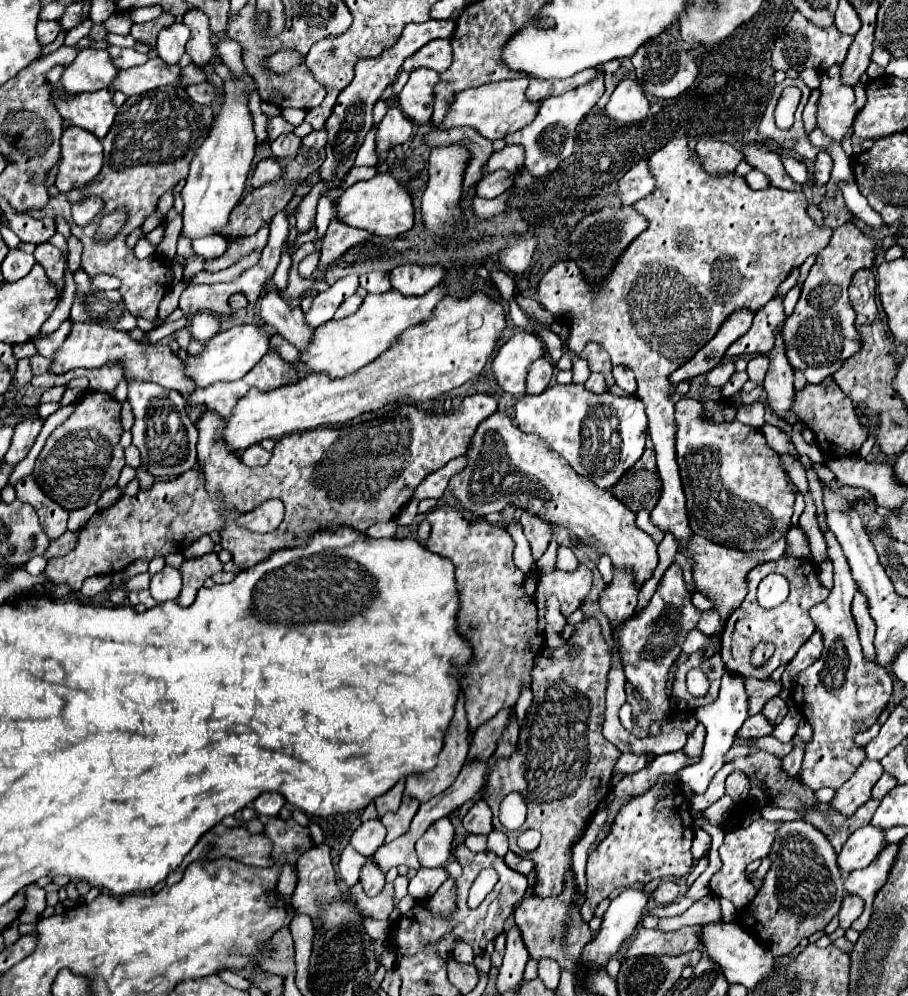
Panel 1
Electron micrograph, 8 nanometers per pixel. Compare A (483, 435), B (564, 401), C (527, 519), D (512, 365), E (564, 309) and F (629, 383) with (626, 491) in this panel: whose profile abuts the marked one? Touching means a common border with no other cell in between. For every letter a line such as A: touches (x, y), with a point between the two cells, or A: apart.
A: touches (620, 501)
B: touches (627, 469)
C: apart
D: apart
E: touches (659, 478)
F: apart

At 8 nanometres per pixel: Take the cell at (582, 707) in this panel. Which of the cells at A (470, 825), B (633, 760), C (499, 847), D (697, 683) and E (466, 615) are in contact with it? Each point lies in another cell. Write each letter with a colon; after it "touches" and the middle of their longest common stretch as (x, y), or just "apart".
A: touches (486, 803)
B: touches (616, 762)
C: touches (507, 842)
D: apart
E: touches (534, 665)

